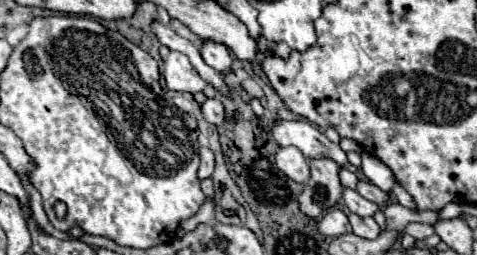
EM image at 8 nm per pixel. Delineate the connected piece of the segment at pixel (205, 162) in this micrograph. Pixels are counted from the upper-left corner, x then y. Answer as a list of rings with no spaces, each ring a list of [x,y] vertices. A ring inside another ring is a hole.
[[[202,148],[202,150],[200,150],[200,168],[198,168],[198,178],[200,178],[200,180],[210,178],[212,172],[214,172],[214,154],[212,154],[212,150]]]

